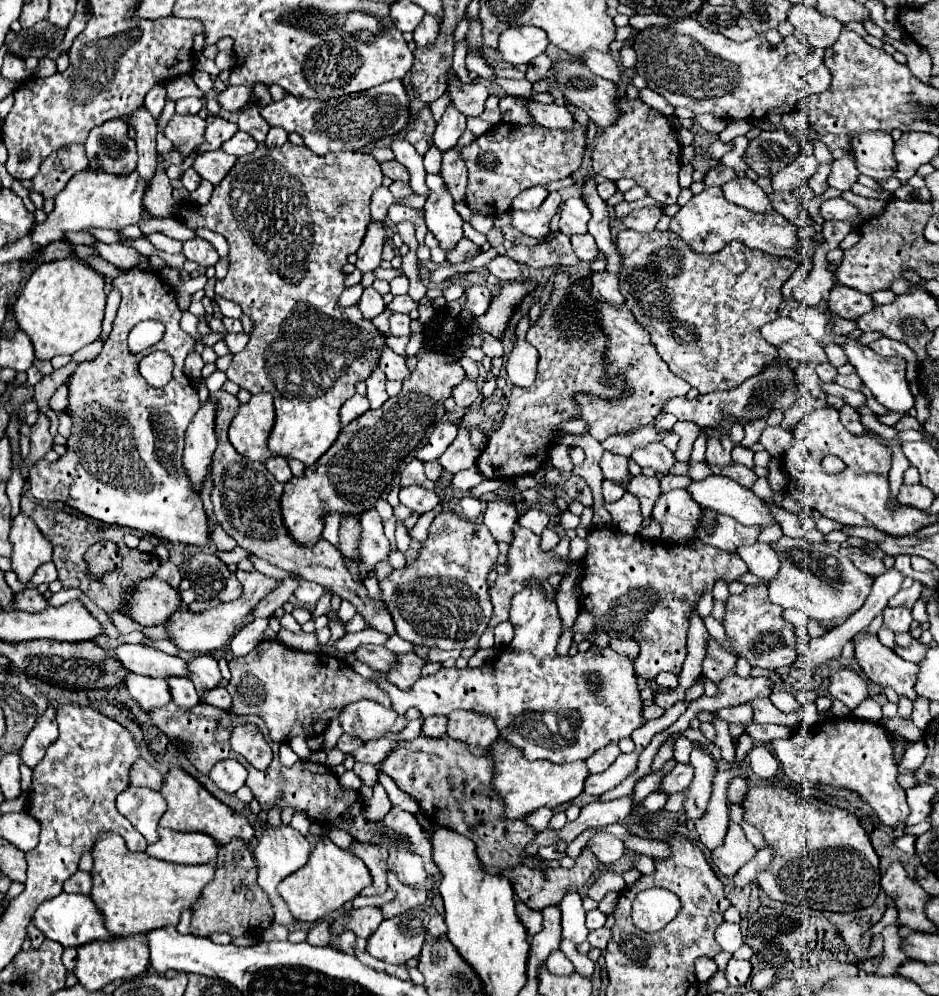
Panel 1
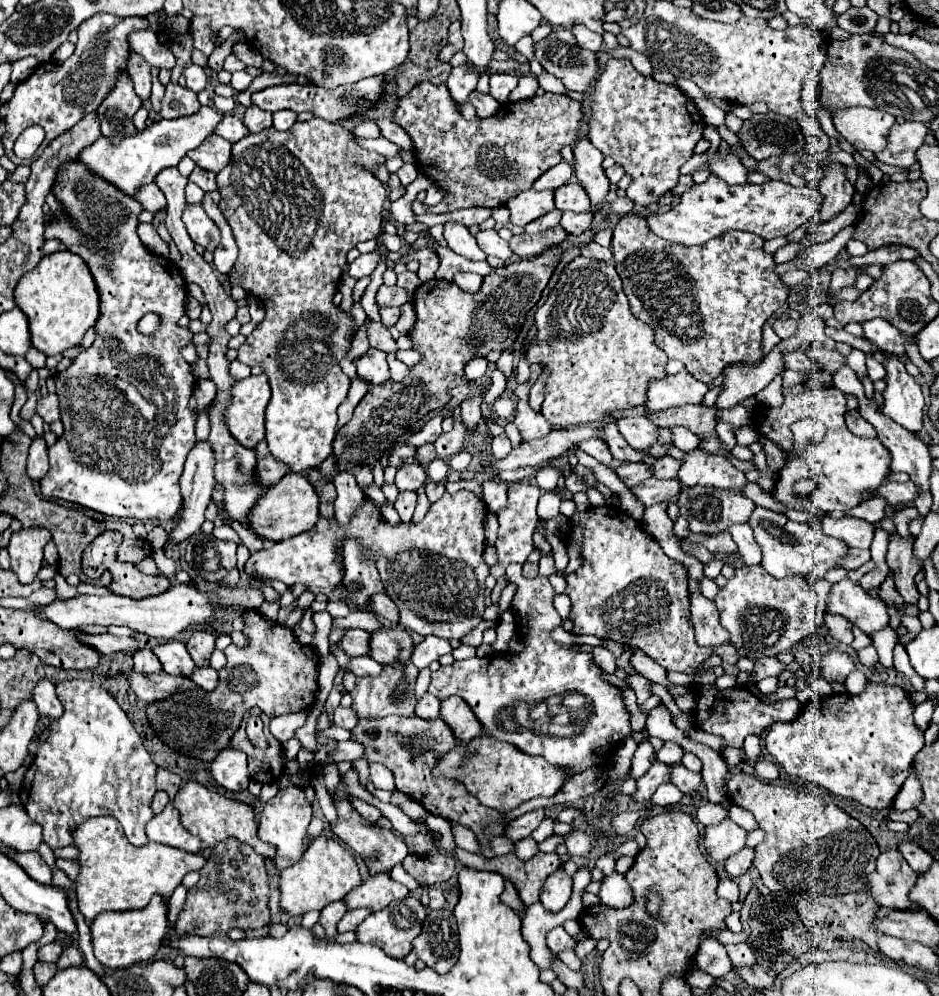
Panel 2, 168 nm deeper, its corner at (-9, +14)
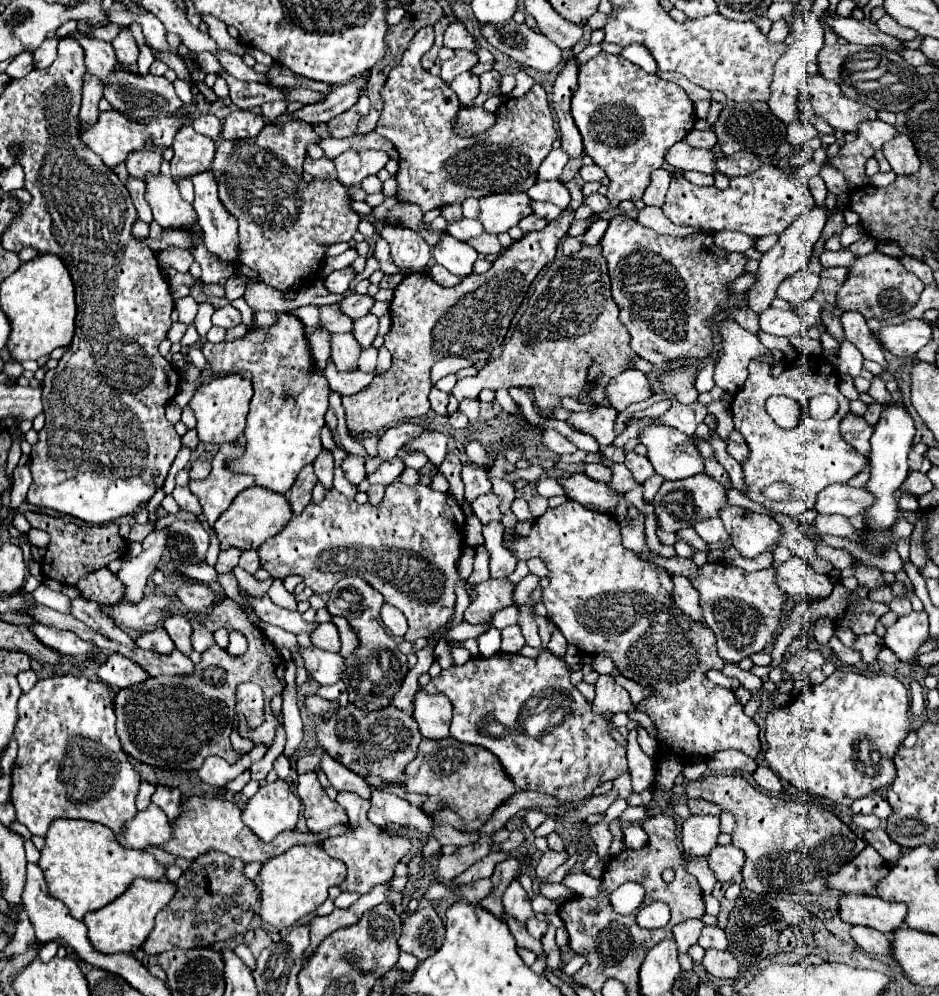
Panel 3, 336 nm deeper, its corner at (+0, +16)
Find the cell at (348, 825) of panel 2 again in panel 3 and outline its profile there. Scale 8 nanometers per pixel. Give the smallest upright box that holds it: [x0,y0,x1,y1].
[297,772,349,832]

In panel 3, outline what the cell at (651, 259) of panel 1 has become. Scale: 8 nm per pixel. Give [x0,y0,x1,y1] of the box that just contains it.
[603,216,747,368]

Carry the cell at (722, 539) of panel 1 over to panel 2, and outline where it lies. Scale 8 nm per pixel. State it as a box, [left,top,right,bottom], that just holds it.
[678,486,756,534]

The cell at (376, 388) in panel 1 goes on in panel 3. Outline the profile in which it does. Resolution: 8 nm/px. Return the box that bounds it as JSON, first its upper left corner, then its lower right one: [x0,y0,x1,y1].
[331,334,361,370]

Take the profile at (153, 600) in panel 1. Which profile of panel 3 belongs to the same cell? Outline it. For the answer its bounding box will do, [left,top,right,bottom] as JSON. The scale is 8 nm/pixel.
[75,568,121,606]

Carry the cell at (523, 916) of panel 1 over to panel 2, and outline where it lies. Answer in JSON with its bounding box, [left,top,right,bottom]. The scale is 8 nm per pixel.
[502,880,526,916]

